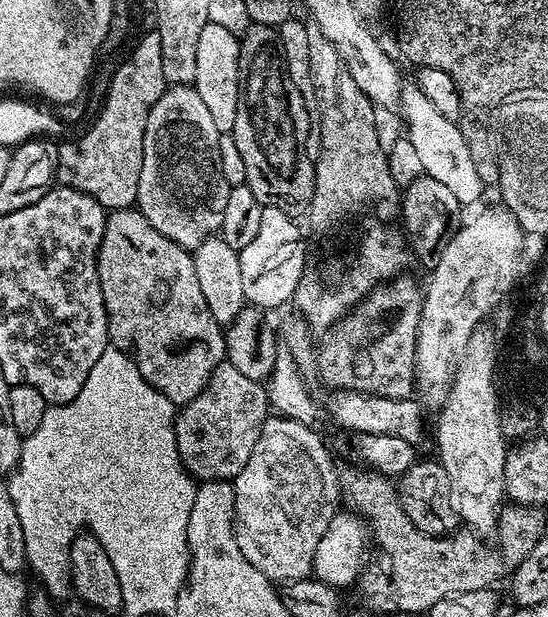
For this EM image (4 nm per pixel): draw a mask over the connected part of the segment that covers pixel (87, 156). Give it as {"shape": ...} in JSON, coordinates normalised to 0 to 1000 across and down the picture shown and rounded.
{"shape":[[[272,49],[215,107],[177,196],[142,227],[106,238],[102,297],[173,321],[173,327],[195,340],[245,335],[254,308],[254,276],[261,276],[261,217],[268,211],[268,185],[276,185],[276,172],[290,165],[303,141],[297,75],[286,50]]]}

